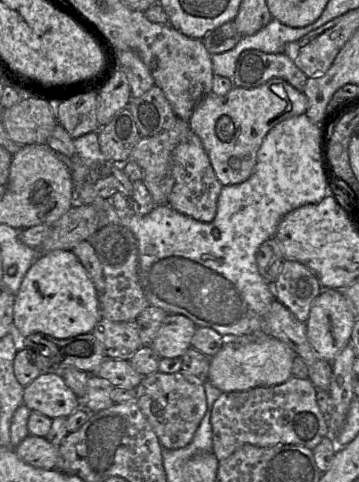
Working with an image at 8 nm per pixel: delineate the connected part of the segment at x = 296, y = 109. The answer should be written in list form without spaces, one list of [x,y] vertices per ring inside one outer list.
[[[272,78],[256,88],[234,87],[227,95],[206,95],[196,105],[190,127],[201,139],[216,176],[223,186],[246,181],[253,173],[258,151],[267,133],[280,122],[306,113],[304,92],[287,81]]]

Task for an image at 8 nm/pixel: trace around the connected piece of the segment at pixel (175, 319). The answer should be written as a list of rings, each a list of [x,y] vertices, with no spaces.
[[[168,314],[151,346],[160,358],[181,357],[191,347],[197,325],[181,314]]]

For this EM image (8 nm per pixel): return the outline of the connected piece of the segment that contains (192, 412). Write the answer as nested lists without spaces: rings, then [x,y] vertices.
[[[156,371],[136,387],[136,403],[157,435],[162,448],[179,449],[190,443],[207,409],[203,383],[193,383],[181,371]]]

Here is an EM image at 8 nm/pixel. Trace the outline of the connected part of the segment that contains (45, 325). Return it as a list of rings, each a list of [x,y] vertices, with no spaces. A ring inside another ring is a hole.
[[[53,250],[48,253],[40,254],[30,266],[29,270],[27,271],[27,273],[23,278],[23,281],[21,283],[21,286],[17,294],[15,294],[12,326],[17,330],[19,334],[19,342],[20,342],[20,337],[25,338],[34,333],[40,333],[44,336],[50,336],[56,339],[66,339],[81,334],[90,333],[100,319],[101,316],[99,311],[99,303],[98,303],[96,288],[93,282],[91,281],[87,271],[85,270],[85,268],[83,267],[79,259],[77,258],[77,256],[73,254],[71,251]]]

